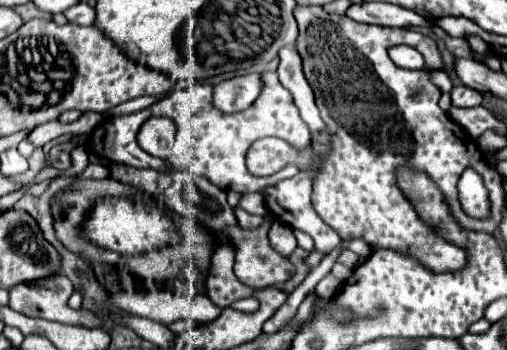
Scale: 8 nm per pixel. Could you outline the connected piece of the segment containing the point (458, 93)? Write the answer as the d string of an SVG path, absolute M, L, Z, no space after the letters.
M455 86L451 92L451 98L453 98L453 106L459 106L459 108L481 106L481 102L483 102L481 92L467 88L467 86Z

